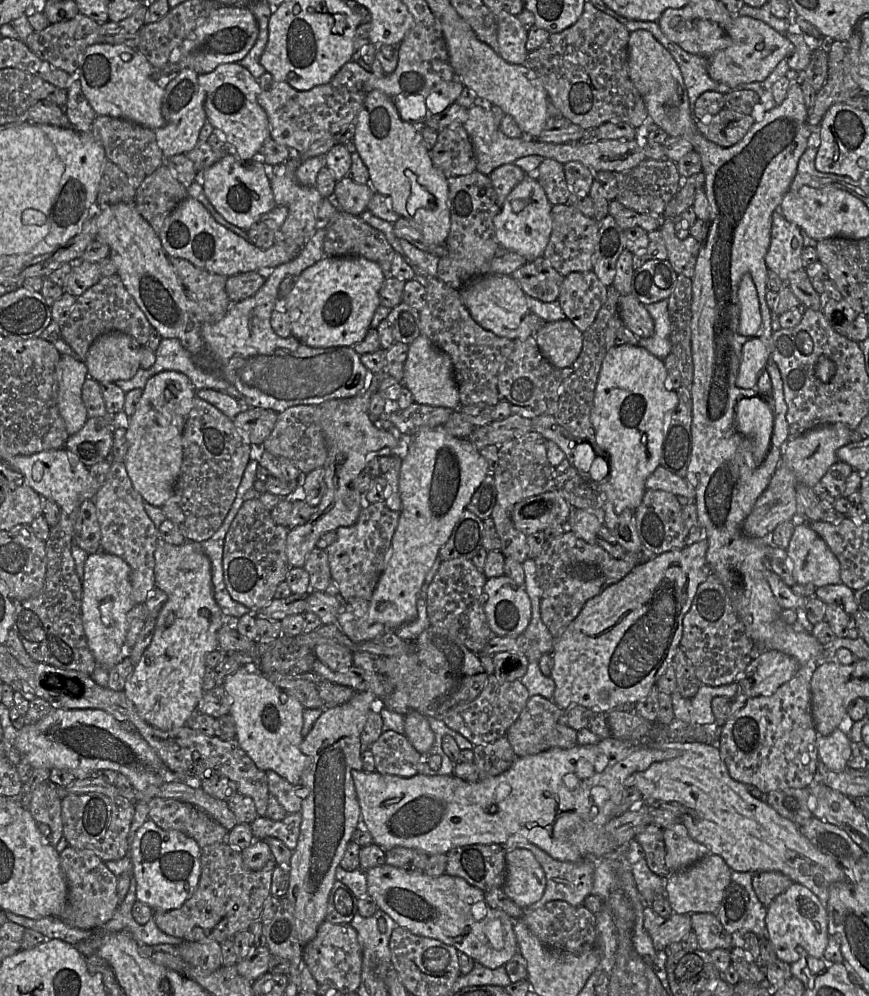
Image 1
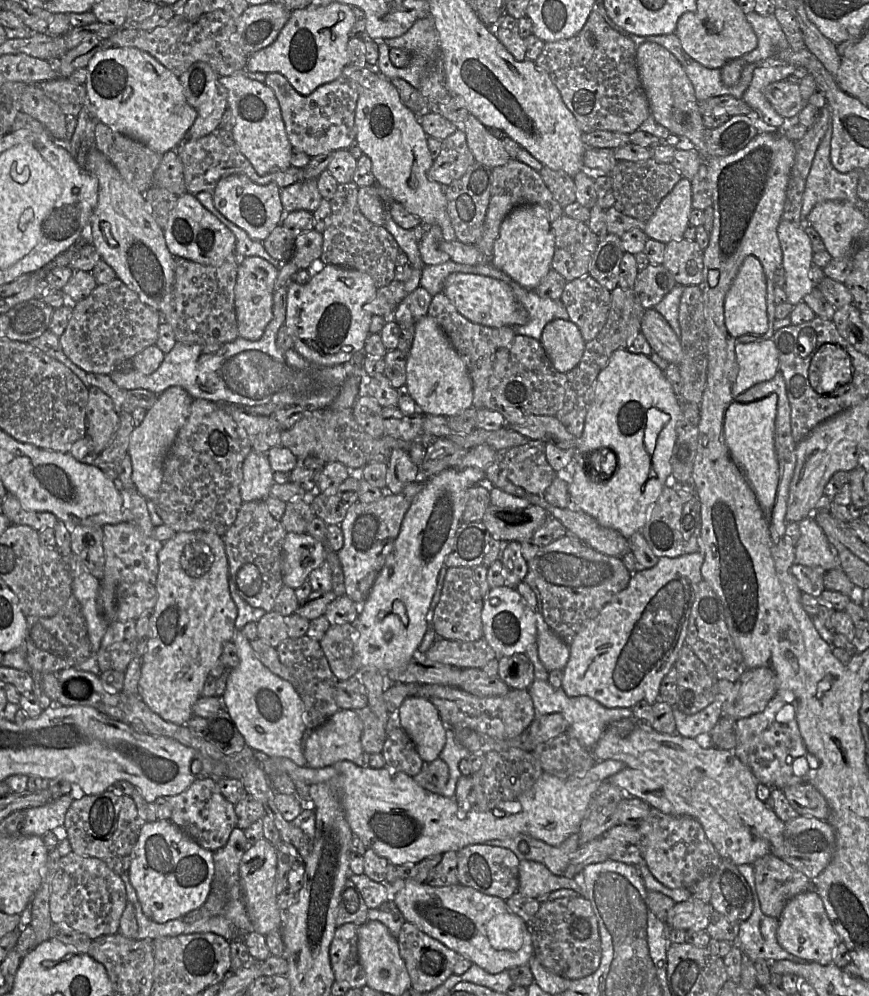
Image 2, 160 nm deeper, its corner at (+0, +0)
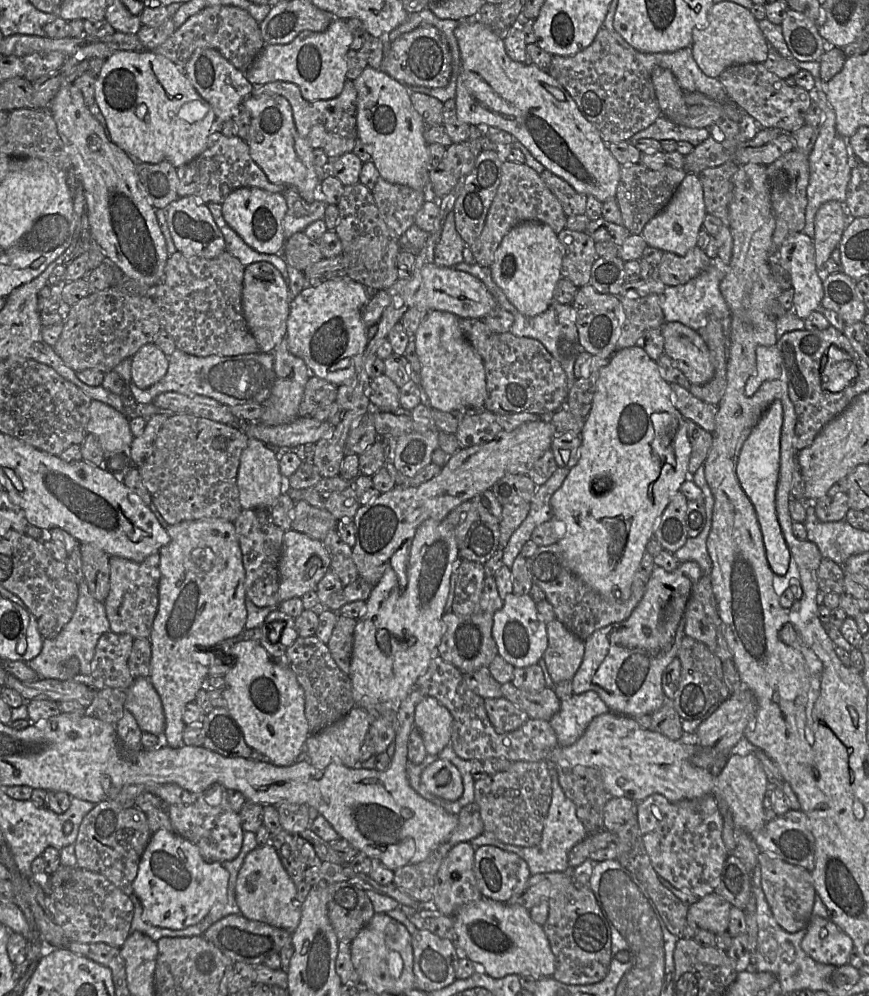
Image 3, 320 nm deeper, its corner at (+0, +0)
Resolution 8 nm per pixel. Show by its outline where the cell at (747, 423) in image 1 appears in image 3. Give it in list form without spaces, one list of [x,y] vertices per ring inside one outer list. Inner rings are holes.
[[[775,400],[761,416],[744,442],[735,476],[753,504],[758,504],[758,520],[766,549],[766,556],[773,573],[783,576],[787,573],[791,553],[785,542],[776,512],[776,489],[780,469],[780,438],[783,425],[783,406]]]

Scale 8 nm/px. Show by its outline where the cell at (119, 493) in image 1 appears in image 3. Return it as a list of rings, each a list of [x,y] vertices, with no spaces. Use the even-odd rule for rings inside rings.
[[[159,553],[152,554],[141,562],[110,556],[110,589],[104,602],[110,631],[129,634],[134,639],[149,639],[159,605],[159,565]]]

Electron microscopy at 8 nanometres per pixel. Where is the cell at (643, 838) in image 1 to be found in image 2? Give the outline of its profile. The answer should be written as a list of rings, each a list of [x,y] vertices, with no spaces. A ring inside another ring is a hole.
[[[617,824],[602,836],[610,838],[613,842],[613,851],[609,859],[631,865],[644,863],[640,850],[641,834],[637,827]]]

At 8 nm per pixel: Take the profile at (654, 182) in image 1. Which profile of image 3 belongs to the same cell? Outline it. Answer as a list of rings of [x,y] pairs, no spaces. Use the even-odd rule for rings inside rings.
[[[641,163],[621,166],[615,199],[625,228],[631,234],[640,235],[646,223],[667,206],[686,174],[683,169],[668,165],[659,171],[651,170]]]

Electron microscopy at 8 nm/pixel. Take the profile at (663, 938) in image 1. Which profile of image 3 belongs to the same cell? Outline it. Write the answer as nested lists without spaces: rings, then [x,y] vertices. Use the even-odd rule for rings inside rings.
[[[712,893],[688,907],[687,919],[693,920],[699,929],[723,933],[729,926],[731,908],[732,905],[723,897]]]

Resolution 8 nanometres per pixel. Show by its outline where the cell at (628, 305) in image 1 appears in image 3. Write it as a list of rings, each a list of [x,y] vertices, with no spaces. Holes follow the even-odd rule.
[[[665,322],[660,329],[664,337],[664,354],[669,356],[673,365],[692,385],[709,382],[715,367],[699,333],[679,322]]]

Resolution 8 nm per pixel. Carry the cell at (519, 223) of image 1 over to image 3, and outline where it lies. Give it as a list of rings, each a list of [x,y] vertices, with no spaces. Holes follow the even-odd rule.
[[[522,222],[503,238],[490,266],[492,279],[510,303],[523,315],[533,317],[547,310],[554,300],[554,289],[562,278],[561,244],[546,224]]]

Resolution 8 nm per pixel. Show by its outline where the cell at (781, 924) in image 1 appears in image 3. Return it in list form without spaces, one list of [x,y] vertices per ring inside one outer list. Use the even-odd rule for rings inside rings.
[[[812,915],[806,929],[801,947],[813,960],[836,967],[850,962],[853,940],[831,919]]]

